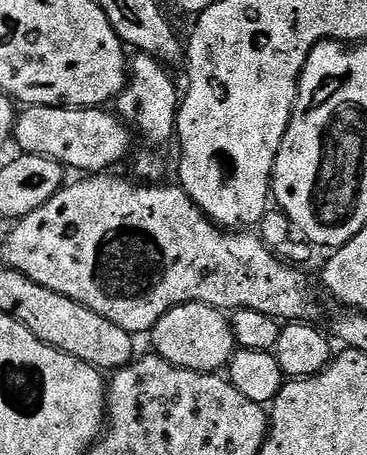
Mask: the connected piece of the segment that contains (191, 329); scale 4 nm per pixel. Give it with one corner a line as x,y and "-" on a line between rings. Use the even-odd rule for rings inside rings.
191,302
182,304
178,308
170,308
170,312
166,312
166,316
162,316
162,320
158,320
158,324
154,324
154,328
150,332
151,338
151,349
161,358
165,358
166,361
178,368
186,368
203,374
223,371
238,349
229,315
225,311
217,310
216,307
207,306
201,302

